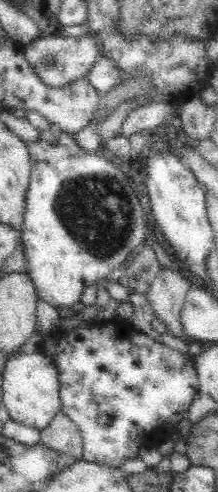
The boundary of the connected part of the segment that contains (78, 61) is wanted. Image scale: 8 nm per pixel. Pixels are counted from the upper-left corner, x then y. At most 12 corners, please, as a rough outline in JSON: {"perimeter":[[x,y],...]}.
{"perimeter":[[42,34],[23,55],[52,88],[87,76],[95,36]]}

